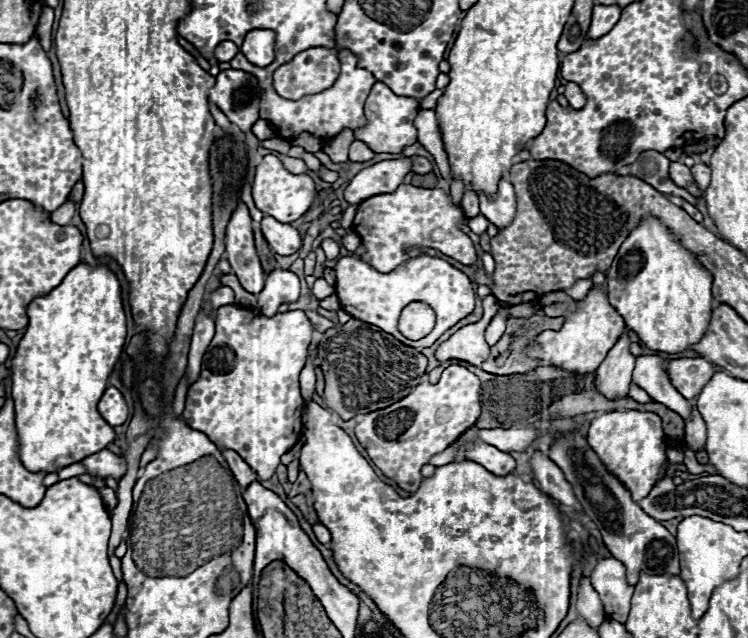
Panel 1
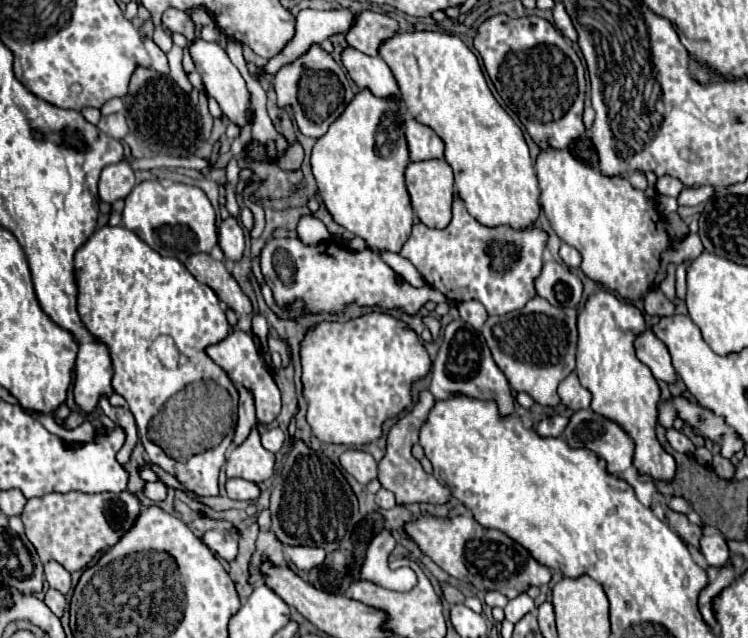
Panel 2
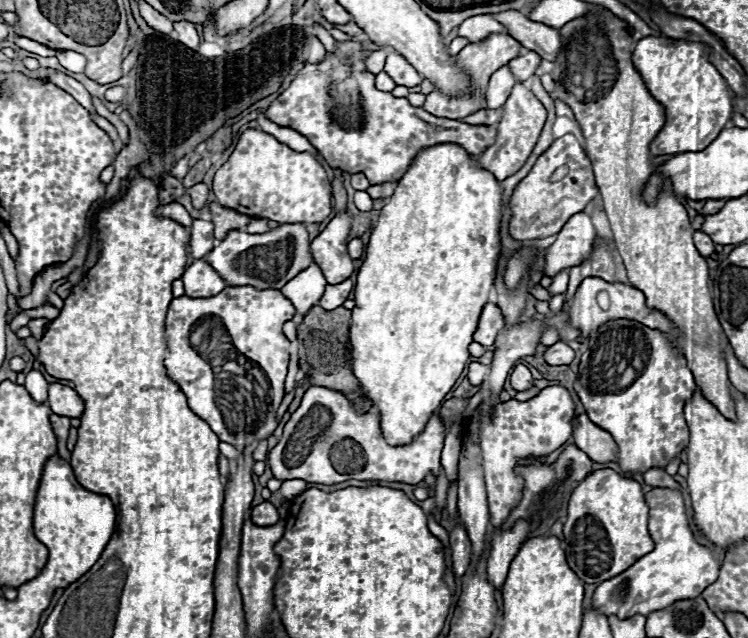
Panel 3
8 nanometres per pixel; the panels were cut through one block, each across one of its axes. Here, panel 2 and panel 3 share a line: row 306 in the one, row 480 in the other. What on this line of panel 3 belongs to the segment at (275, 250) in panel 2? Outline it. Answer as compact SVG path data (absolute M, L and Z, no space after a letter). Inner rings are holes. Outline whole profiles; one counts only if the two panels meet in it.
M310 386L302 398L300 408L284 426L280 442L268 452L268 464L278 480L306 480L318 484L338 484L344 480L388 480L418 484L426 472L438 474L440 452L444 446L444 424L438 414L432 414L424 430L404 446L390 446L382 436L380 414L358 414L352 402L338 390L324 386ZM312 440L312 450L308 442ZM302 454L308 456L302 456ZM296 460L302 464L296 468Z

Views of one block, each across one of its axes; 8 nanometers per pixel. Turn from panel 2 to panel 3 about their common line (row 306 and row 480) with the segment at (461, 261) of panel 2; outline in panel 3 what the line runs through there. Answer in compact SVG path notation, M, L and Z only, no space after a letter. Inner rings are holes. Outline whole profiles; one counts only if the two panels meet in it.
M548 386L538 396L518 402L510 400L504 404L498 404L492 412L492 418L482 424L482 436L480 446L484 454L484 482L488 490L488 506L490 506L490 522L502 524L508 516L508 512L518 504L520 500L520 488L522 480L514 474L514 468L524 462L526 458L542 458L554 452L558 446L562 446L572 436L572 418L574 402L570 392L564 386Z

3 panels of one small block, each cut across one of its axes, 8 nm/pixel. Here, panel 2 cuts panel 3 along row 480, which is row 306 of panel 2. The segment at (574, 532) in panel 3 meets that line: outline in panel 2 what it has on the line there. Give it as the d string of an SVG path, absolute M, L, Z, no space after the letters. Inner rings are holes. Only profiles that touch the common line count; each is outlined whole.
M598 290L582 304L577 318L578 341L576 374L580 384L592 394L592 410L608 420L618 422L634 440L634 466L640 474L656 480L672 480L676 462L662 450L656 440L656 402L660 402L660 388L650 368L636 358L634 340L644 334L644 312L634 304Z

